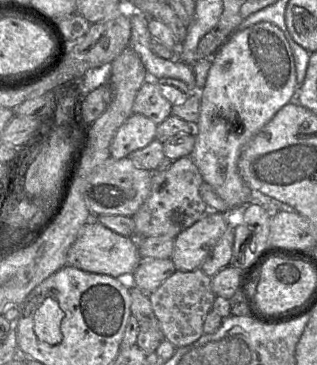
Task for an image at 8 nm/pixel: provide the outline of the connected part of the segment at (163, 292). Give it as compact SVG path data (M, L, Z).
M198 268L193 271L176 271L148 294L148 298L164 339L179 348L194 343L203 335L203 323L212 310L215 294L211 288L211 277Z

